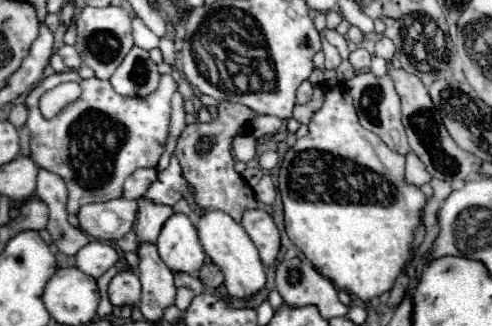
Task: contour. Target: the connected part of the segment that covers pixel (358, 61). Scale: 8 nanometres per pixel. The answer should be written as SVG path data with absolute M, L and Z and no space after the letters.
M357 48L357 50L351 52L349 62L351 62L351 66L353 66L357 72L363 72L363 70L367 70L369 64L371 64L371 54L369 54L365 48Z

